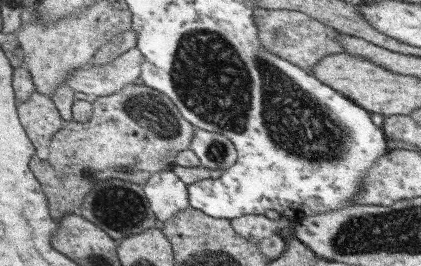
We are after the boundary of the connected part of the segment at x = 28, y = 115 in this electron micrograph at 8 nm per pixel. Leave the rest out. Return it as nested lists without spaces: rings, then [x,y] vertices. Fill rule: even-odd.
[[[34,90],[26,102],[20,102],[18,110],[20,124],[24,126],[32,146],[36,148],[34,154],[38,156],[38,160],[48,160],[52,136],[56,136],[64,128],[66,120],[58,112],[54,100],[38,90]]]

